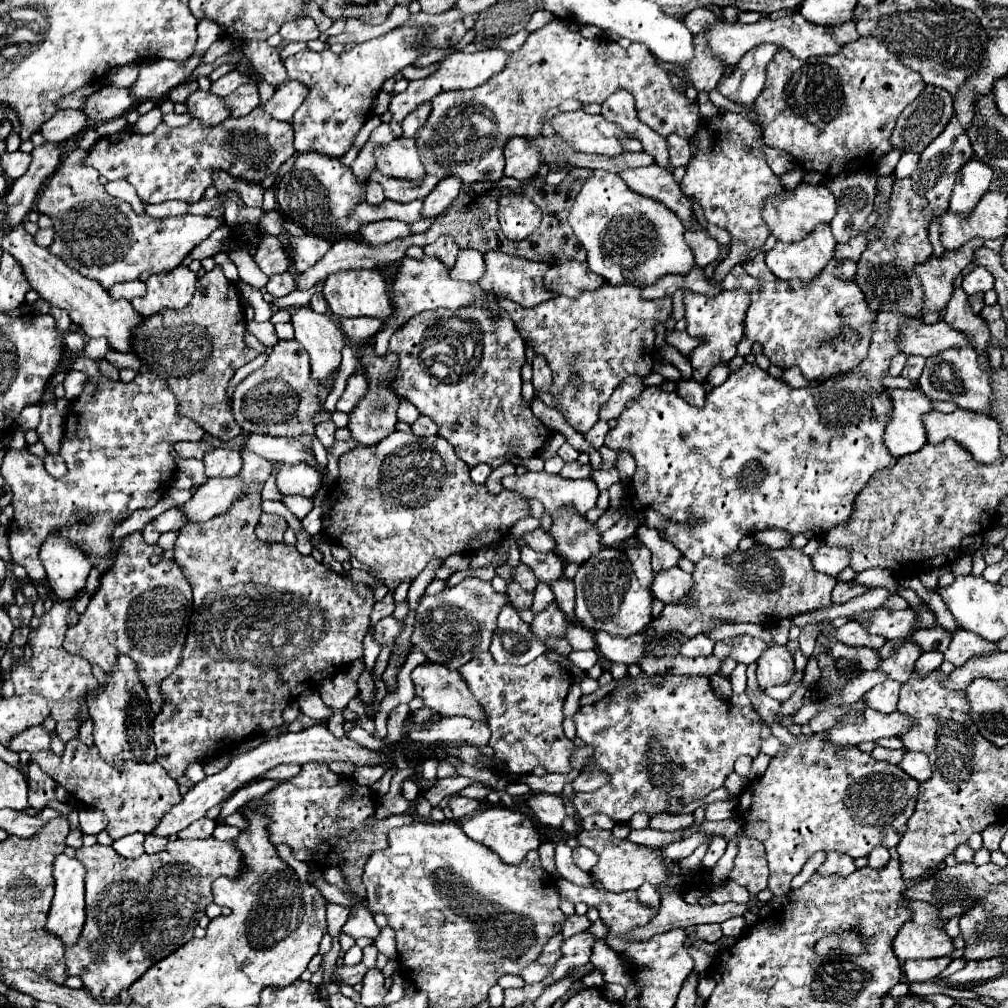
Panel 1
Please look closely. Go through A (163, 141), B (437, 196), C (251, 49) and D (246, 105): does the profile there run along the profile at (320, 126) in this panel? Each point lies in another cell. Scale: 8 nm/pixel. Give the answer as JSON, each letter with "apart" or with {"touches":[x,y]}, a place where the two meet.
{"A":{"touches":[294,137]},"B":"apart","C":{"touches":[285,69]},"D":"apart"}

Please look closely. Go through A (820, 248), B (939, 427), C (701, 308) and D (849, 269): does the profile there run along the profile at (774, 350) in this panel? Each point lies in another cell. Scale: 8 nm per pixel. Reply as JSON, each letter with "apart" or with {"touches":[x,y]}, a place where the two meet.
{"A":{"touches":[805,280]},"B":"apart","C":{"touches":[748,306]},"D":{"touches":[836,275]}}

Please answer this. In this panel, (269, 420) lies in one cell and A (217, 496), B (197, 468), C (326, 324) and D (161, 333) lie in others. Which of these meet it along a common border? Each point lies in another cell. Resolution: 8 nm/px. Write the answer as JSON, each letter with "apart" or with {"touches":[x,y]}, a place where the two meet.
{"A":"apart","B":"apart","C":{"touches":[310,365]},"D":{"touches":[235,419]}}

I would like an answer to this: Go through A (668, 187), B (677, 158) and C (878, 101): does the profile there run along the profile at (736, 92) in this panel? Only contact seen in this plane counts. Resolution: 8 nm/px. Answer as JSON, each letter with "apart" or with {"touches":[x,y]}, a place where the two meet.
{"A":"apart","B":"apart","C":{"touches":[765,77]}}

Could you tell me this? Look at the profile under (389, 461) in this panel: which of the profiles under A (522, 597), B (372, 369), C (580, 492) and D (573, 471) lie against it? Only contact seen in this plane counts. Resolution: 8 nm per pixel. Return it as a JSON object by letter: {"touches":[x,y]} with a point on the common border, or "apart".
{"A":"apart","B":{"touches":[379,441]},"C":{"touches":[516,492]},"D":"apart"}

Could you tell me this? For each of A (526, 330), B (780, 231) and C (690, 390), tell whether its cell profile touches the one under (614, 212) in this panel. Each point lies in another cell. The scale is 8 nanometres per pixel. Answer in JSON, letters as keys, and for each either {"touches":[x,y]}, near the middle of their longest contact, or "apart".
{"A":{"touches":[624,283]},"B":"apart","C":"apart"}

